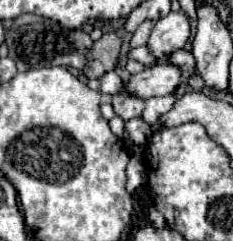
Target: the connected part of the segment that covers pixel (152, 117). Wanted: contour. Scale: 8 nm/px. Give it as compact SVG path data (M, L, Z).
M177 90L171 92L171 94L167 94L167 96L159 96L159 98L149 98L149 100L145 100L143 120L145 120L147 124L157 122L157 118L159 118L161 114L165 114L165 112L171 110L175 98L177 98Z

